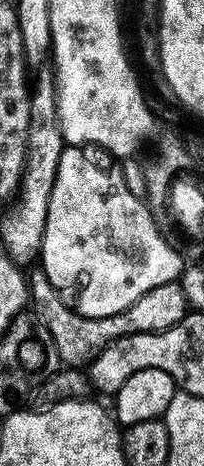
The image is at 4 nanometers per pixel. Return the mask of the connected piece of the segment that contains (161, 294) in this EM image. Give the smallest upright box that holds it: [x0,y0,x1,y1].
[28,269,188,368]

